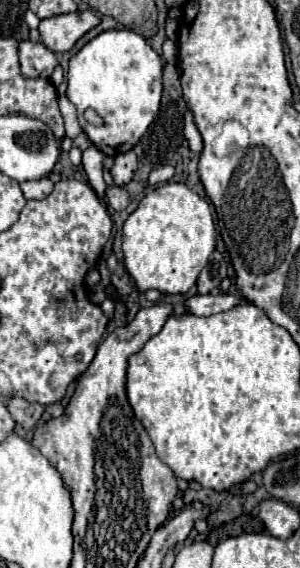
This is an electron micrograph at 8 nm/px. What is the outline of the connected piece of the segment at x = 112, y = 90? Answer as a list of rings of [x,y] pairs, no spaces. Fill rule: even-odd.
[[[105,31],[97,35],[93,41],[89,41],[75,57],[69,61],[69,73],[67,73],[67,97],[77,107],[79,125],[83,133],[93,141],[93,145],[103,151],[105,155],[119,155],[131,151],[137,141],[145,135],[149,125],[153,123],[159,107],[161,107],[161,93],[163,93],[163,81],[161,81],[163,63],[159,55],[153,51],[153,47],[147,43],[145,37],[137,35],[135,31]],[[85,109],[95,109],[103,121],[105,127],[93,127],[83,119]]]

